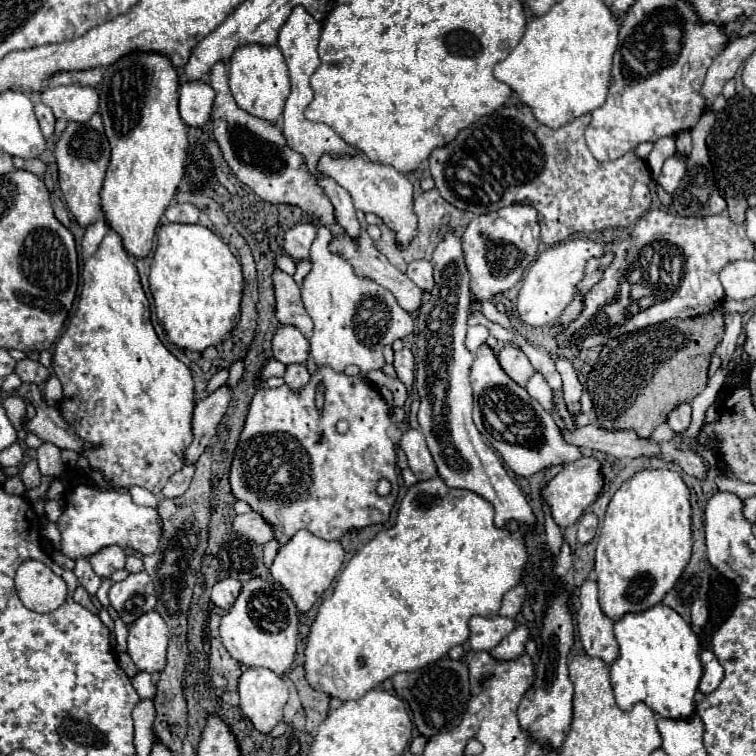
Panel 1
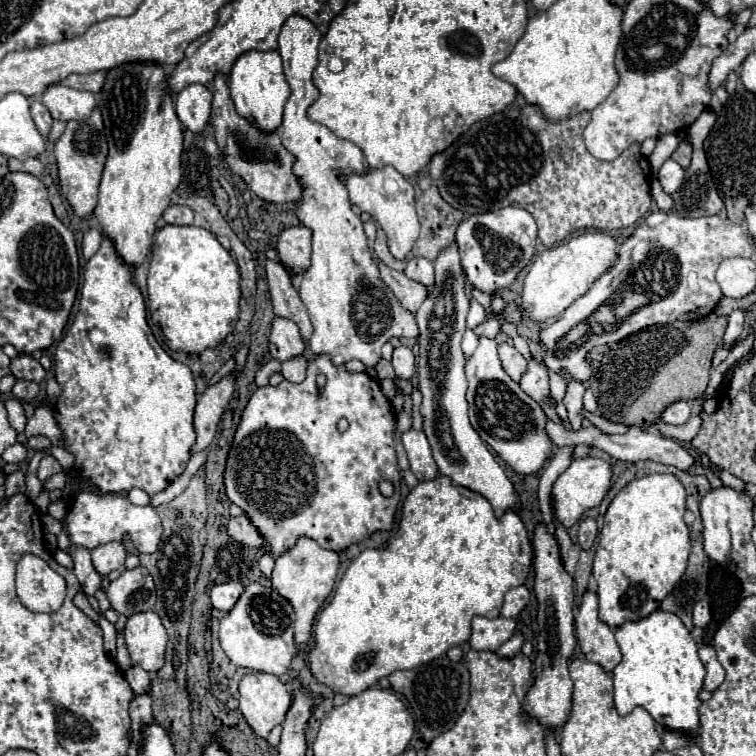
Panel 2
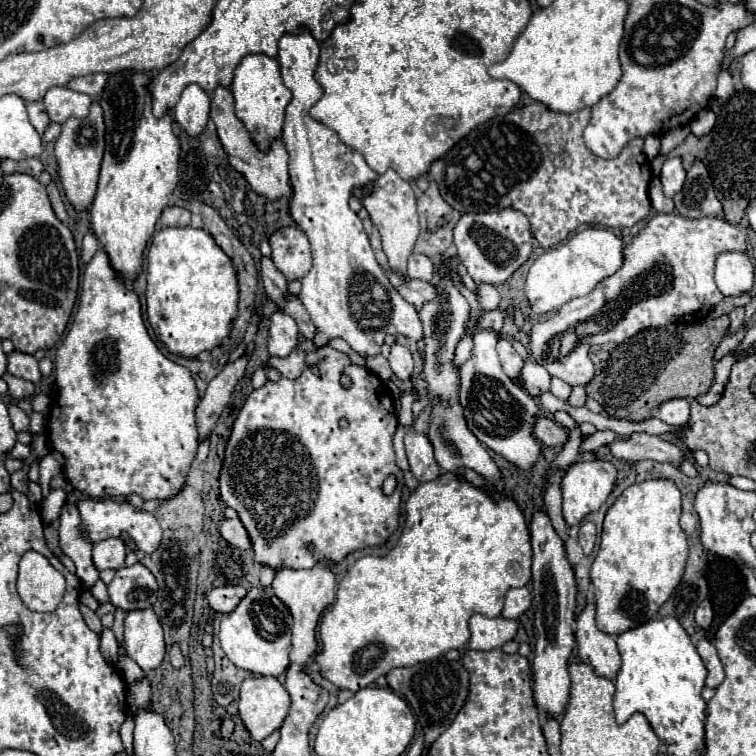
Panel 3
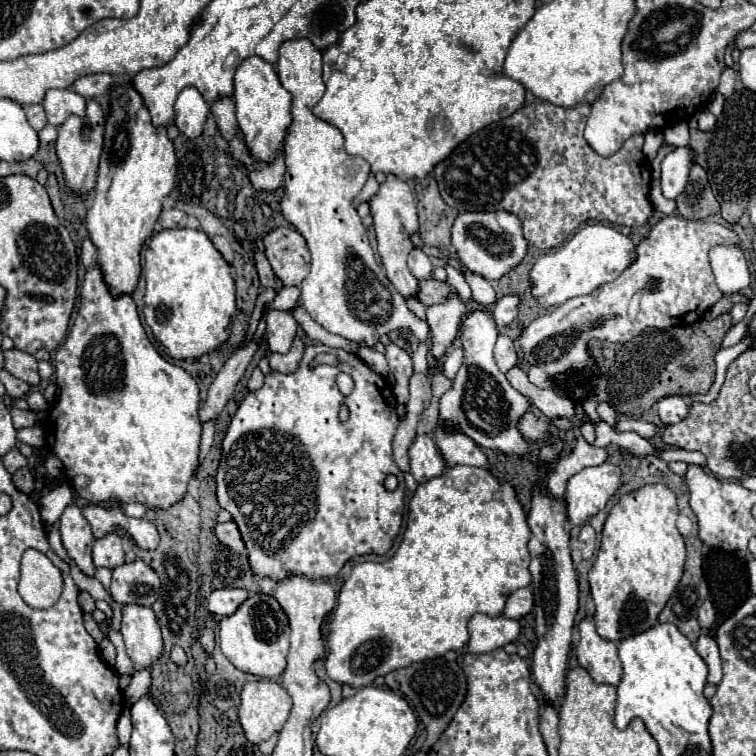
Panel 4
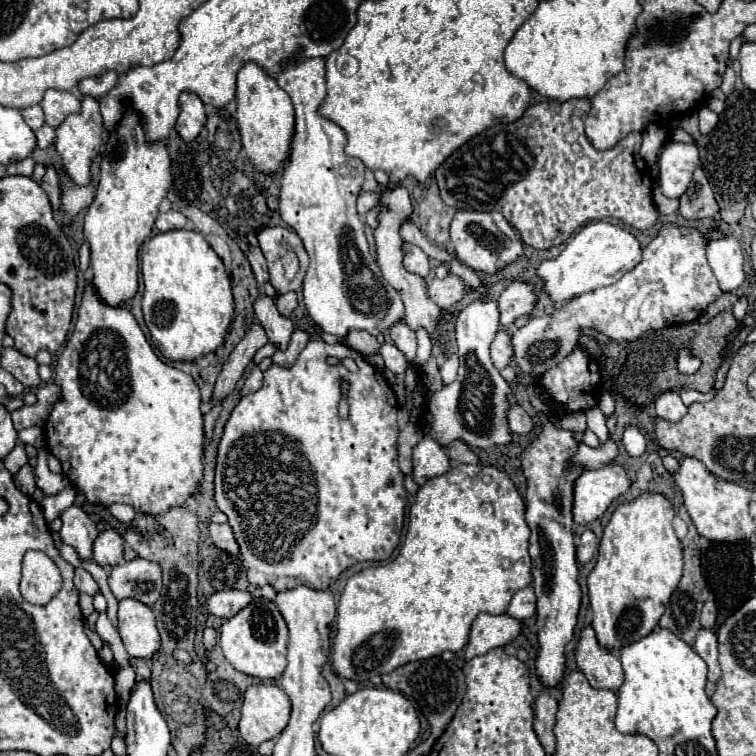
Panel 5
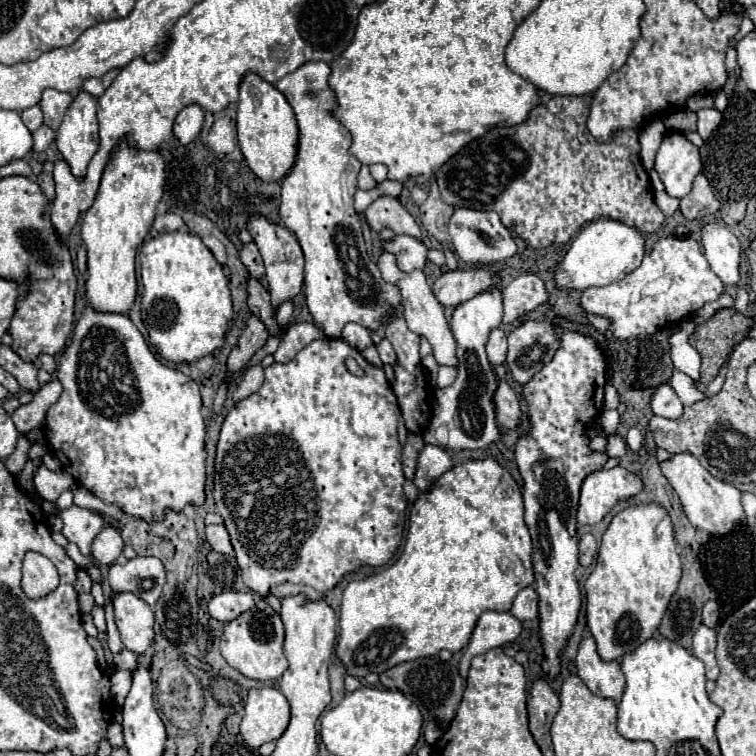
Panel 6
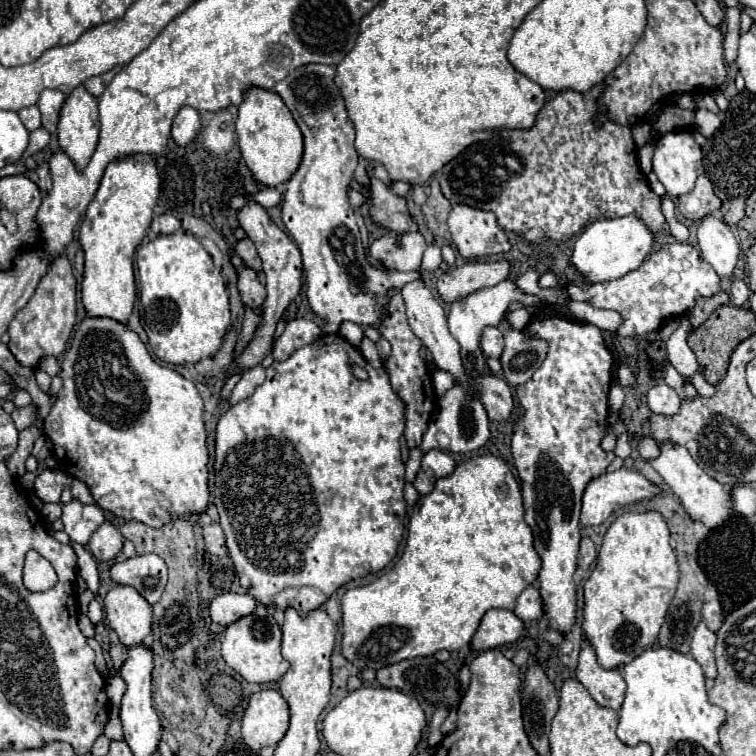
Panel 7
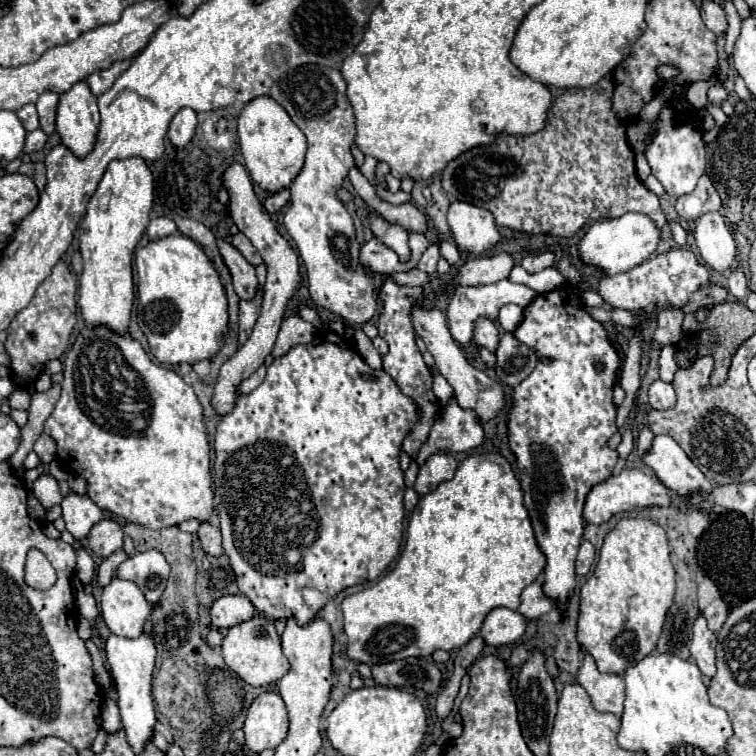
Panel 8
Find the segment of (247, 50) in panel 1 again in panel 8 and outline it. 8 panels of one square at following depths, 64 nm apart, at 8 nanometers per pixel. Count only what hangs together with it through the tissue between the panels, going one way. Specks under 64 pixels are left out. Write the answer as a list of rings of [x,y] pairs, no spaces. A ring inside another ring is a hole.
[[[258,96],[244,106],[238,116],[238,142],[252,180],[266,192],[288,188],[290,180],[298,176],[298,168],[302,168],[306,136],[290,120],[288,112],[270,96]]]

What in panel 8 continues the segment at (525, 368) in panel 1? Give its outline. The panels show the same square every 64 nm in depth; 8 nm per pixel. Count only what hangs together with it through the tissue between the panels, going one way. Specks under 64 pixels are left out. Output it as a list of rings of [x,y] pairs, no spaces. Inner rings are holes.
[[[478,320],[474,330],[474,342],[490,352],[496,352],[500,342],[500,332],[492,320]]]

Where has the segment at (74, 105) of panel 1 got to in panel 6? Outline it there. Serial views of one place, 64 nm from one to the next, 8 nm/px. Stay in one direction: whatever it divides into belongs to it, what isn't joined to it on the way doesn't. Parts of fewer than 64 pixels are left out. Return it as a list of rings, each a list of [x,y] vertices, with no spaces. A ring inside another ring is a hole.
[[[44,90],[42,100],[40,100],[40,108],[44,112],[44,124],[50,126],[52,130],[56,130],[64,118],[64,112],[70,108],[72,104],[72,94],[66,92],[58,92],[58,90]]]

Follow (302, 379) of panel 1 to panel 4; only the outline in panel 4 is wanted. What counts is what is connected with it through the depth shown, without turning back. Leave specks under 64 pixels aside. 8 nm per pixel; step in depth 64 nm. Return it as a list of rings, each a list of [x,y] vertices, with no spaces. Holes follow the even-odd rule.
[[[296,338],[288,354],[272,354],[270,356],[270,368],[276,372],[282,372],[282,374],[292,374],[298,368],[302,354],[304,354],[304,342],[300,338]]]

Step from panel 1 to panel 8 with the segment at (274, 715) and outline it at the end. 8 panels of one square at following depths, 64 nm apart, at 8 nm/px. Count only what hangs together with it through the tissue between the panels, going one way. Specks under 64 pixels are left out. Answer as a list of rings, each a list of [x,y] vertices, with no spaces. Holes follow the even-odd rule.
[[[262,692],[248,708],[246,722],[242,726],[246,746],[254,752],[276,748],[288,732],[286,706],[276,692]]]

